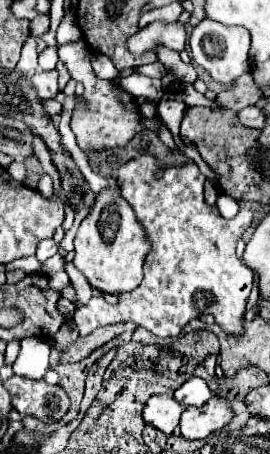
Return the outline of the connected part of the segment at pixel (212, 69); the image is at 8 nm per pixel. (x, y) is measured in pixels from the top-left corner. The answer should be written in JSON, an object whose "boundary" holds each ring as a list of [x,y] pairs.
{"boundary":[[[203,18],[189,34],[189,48],[193,62],[199,64],[215,82],[225,86],[231,86],[235,78],[251,70],[249,44],[251,44],[249,30],[241,26],[223,26],[211,18]]]}

